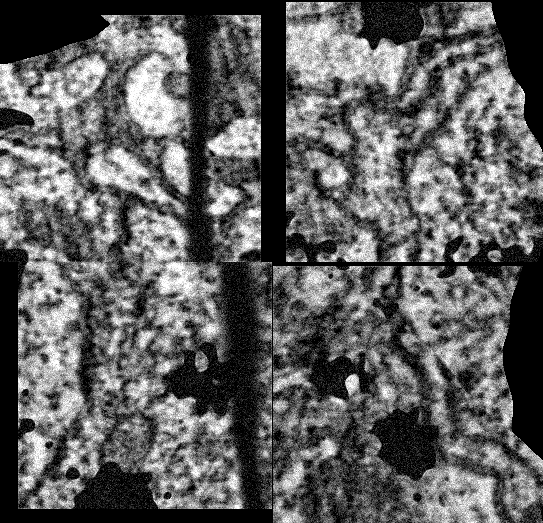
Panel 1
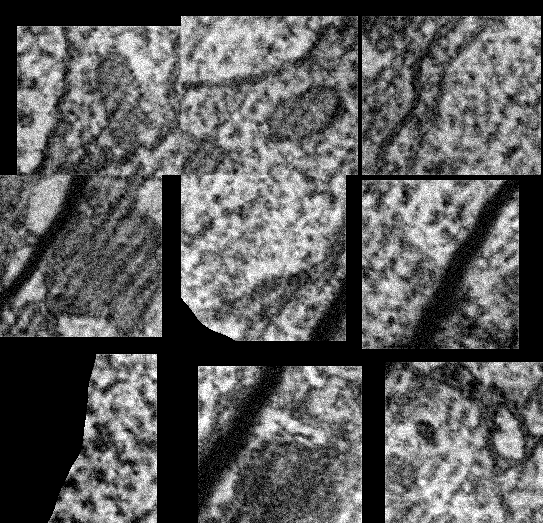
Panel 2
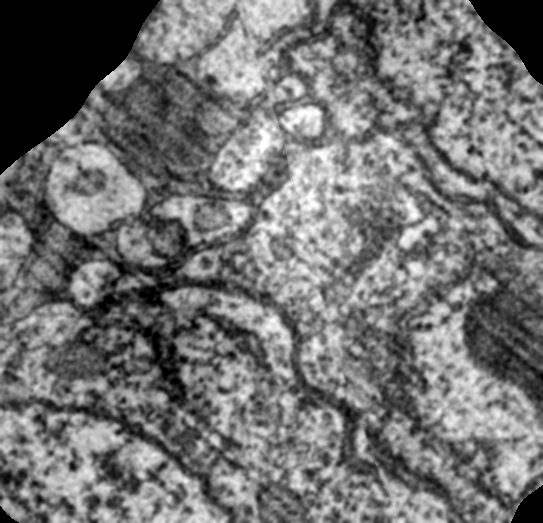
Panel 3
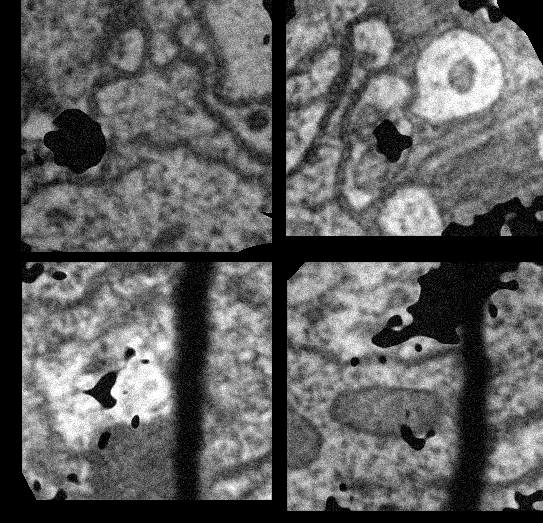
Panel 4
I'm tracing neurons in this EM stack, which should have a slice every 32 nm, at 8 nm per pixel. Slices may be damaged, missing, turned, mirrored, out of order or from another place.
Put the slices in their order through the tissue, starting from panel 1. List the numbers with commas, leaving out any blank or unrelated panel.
1, 2, 3, 4

